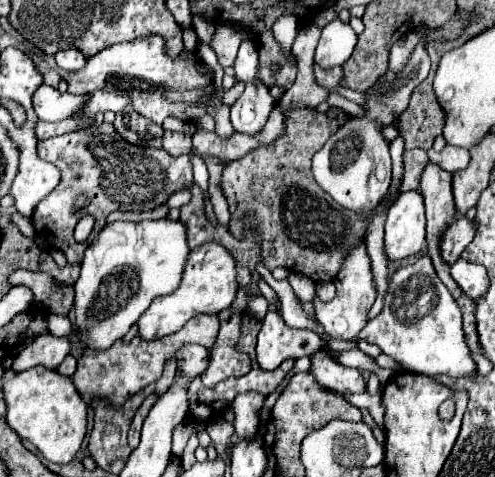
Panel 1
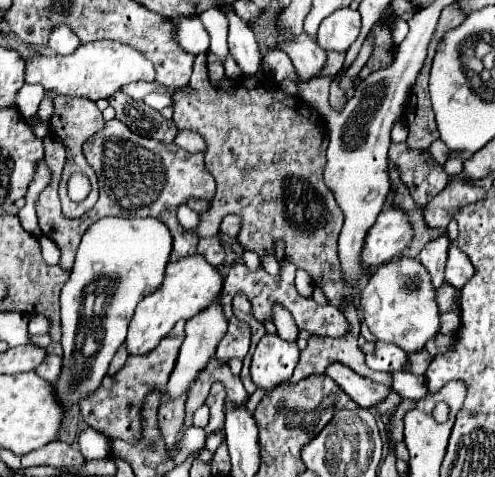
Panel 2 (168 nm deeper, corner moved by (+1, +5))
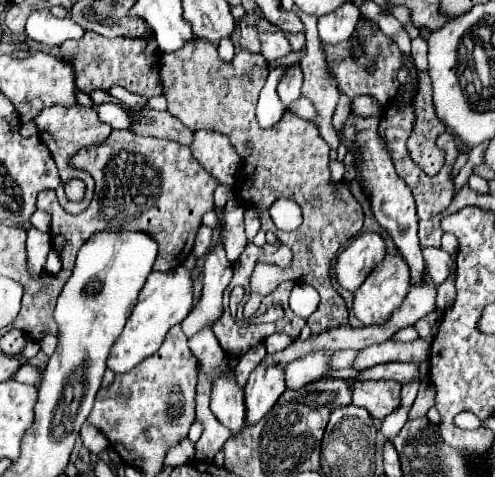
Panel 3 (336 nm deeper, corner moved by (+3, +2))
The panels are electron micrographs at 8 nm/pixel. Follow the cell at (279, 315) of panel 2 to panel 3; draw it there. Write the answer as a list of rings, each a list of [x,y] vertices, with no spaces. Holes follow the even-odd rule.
[[[330,350],[311,352],[299,362],[291,362],[291,366],[285,368],[285,386],[297,390],[313,380],[319,380],[323,372],[329,369],[328,363],[333,354],[335,352]]]

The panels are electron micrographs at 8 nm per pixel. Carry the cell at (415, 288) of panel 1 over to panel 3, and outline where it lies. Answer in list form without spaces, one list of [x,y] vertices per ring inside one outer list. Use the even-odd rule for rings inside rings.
[[[387,254],[373,270],[371,274],[365,278],[365,282],[359,286],[359,290],[355,292],[355,300],[353,300],[353,314],[365,324],[365,326],[373,326],[379,322],[385,322],[391,312],[395,308],[401,306],[403,298],[409,292],[409,270],[407,270],[407,262],[403,262],[401,256],[391,256]]]

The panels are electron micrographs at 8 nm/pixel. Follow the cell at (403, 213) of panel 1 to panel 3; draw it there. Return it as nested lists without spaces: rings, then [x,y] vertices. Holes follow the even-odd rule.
[[[375,232],[359,234],[349,242],[349,246],[337,256],[335,278],[337,284],[349,292],[355,292],[375,262],[385,256],[385,240]]]

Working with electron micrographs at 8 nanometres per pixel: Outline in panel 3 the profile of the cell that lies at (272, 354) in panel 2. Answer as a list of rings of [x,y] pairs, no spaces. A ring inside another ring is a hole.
[[[259,364],[253,374],[249,376],[247,384],[245,384],[245,426],[253,426],[257,424],[261,418],[265,418],[271,408],[275,406],[275,402],[279,400],[279,396],[285,392],[285,374],[283,374],[283,368],[281,366],[263,366]]]

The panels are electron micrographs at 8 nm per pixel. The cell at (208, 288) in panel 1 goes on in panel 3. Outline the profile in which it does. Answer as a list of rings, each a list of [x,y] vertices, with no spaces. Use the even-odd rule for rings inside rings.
[[[177,266],[169,272],[151,272],[145,286],[139,292],[137,304],[127,318],[127,324],[119,338],[115,340],[115,346],[111,346],[107,368],[115,374],[123,374],[131,368],[135,368],[141,360],[155,354],[167,334],[167,330],[175,324],[181,324],[185,316],[193,308],[193,288],[191,288],[191,272],[183,266]]]

